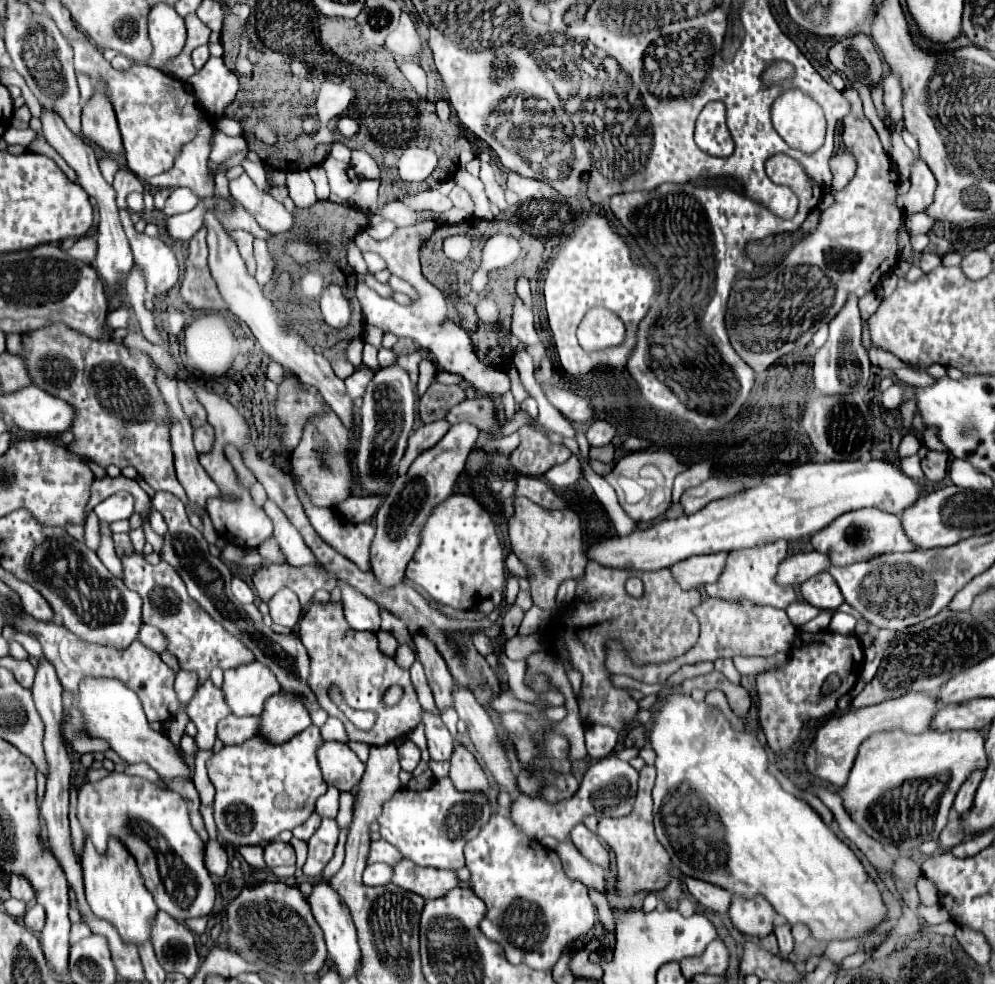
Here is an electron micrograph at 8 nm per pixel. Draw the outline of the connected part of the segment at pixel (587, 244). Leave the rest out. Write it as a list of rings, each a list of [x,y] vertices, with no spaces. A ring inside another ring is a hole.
[[[589,216],[561,246],[561,252],[551,260],[545,278],[545,304],[549,314],[549,328],[555,336],[555,346],[559,362],[569,376],[589,376],[597,372],[611,370],[613,374],[623,374],[627,370],[627,360],[637,344],[639,322],[647,316],[653,296],[657,294],[657,278],[653,270],[641,264],[633,264],[629,248],[619,234],[613,234],[605,216]],[[593,306],[603,306],[615,312],[627,326],[625,346],[607,350],[607,354],[587,354],[577,344],[577,326],[585,312]]]

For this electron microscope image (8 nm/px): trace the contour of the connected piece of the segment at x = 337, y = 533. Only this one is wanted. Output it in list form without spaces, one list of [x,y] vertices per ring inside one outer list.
[[[295,480],[297,496],[303,502],[305,514],[315,528],[315,532],[331,544],[331,548],[339,550],[339,554],[347,556],[361,570],[371,570],[371,542],[375,538],[375,528],[371,522],[349,522],[337,520],[337,512],[333,508],[321,508],[311,504],[309,496],[301,490],[301,484]]]

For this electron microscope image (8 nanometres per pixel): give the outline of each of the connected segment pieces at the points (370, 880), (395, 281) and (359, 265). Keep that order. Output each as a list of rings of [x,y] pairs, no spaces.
[[[371,864],[363,872],[363,882],[365,886],[383,886],[391,880],[391,866],[387,864]]]
[[[391,276],[391,278],[389,278],[389,286],[391,286],[395,292],[407,294],[411,300],[415,298],[415,290],[413,290],[405,280],[401,280],[401,278],[397,278],[397,276]]]
[[[347,238],[345,246],[347,246],[347,262],[349,262],[349,266],[351,266],[355,272],[365,272],[367,266],[365,266],[365,260],[363,260],[363,256],[361,256],[355,240],[353,240],[353,238]]]

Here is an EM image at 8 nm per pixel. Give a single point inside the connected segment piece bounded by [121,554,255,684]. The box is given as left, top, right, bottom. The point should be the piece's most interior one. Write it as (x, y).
(200, 644)

